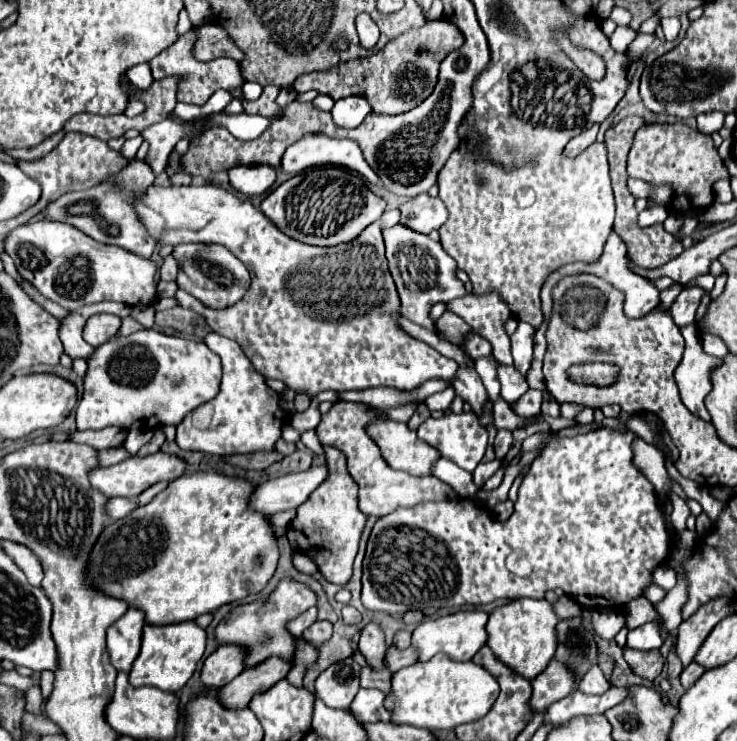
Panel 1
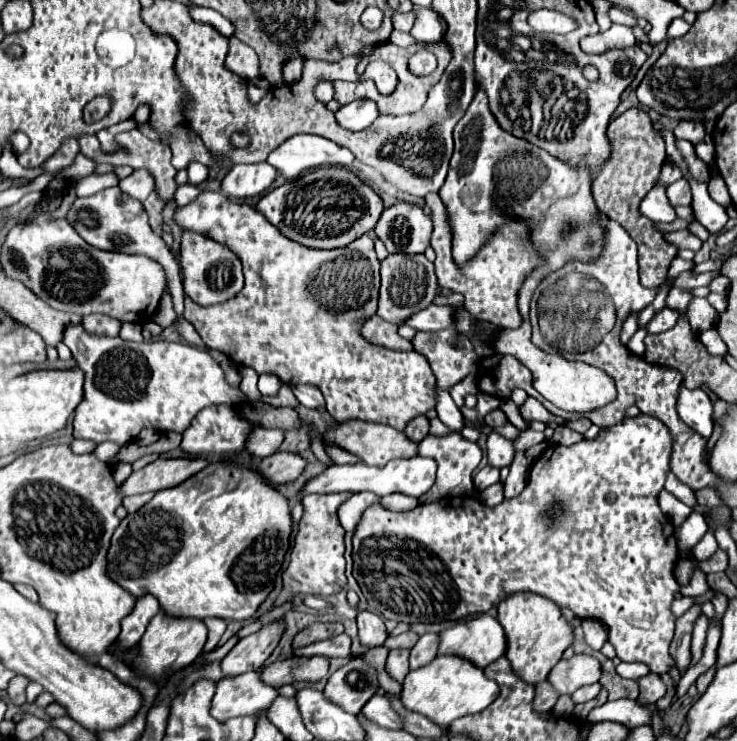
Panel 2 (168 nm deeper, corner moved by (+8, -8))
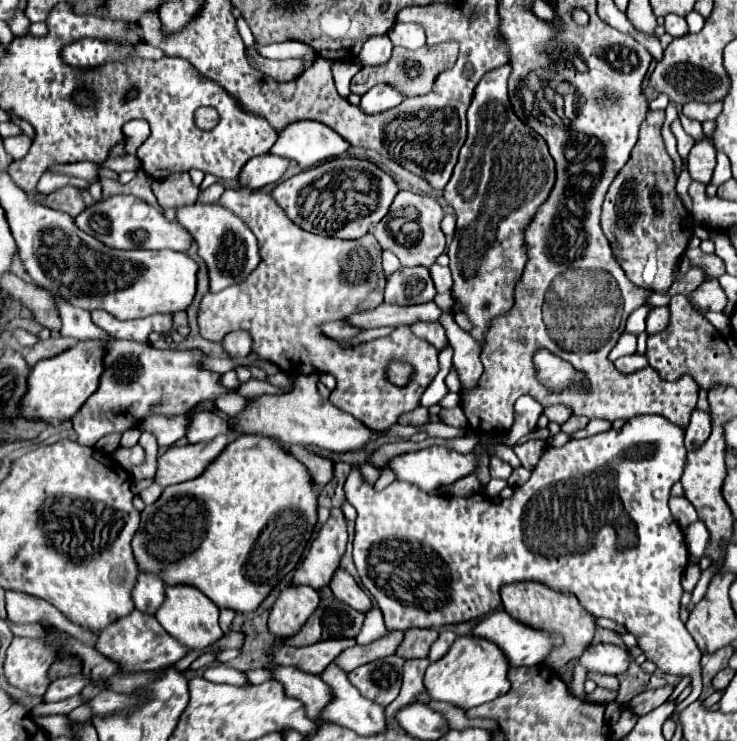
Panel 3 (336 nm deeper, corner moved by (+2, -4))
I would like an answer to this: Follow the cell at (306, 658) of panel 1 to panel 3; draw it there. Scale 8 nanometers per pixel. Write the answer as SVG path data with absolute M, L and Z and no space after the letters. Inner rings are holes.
M259 668L248 671L246 676L249 683L258 685L265 681L270 681L273 672L270 672L267 668Z

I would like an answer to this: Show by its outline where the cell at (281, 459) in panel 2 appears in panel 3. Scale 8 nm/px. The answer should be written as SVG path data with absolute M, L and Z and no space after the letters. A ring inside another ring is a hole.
M289 446L287 448L309 472L311 480L313 480L313 486L325 486L331 476L333 476L333 462L323 458L323 456L317 456L315 452L303 448L303 446Z

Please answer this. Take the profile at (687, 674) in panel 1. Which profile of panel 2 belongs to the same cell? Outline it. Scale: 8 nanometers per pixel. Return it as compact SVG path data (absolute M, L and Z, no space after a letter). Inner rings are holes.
M713 666L713 668L709 668L705 674L701 674L699 678L697 678L697 690L699 690L699 694L703 694L703 692L707 692L707 688L709 688L709 684L713 682L713 676L715 676L715 672L717 672L717 668Z

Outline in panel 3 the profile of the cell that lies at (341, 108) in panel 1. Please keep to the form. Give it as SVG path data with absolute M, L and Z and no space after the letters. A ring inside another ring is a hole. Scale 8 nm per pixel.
M379 84L379 86L371 88L367 94L361 96L359 108L365 114L379 114L379 112L385 112L389 108L395 108L397 104L403 102L403 98L405 96L401 92L397 92L393 86Z

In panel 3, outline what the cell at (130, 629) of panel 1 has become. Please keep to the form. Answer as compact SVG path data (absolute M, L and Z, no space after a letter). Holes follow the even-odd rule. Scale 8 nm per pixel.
M139 574L133 588L133 604L145 614L155 614L165 600L165 584L155 574Z

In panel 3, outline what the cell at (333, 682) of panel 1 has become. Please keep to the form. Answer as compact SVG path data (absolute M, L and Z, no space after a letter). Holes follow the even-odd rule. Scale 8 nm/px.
M389 656L377 662L367 662L357 670L349 672L349 682L361 692L361 696L375 700L381 706L391 704L397 698L397 688L401 686L401 666L403 658Z

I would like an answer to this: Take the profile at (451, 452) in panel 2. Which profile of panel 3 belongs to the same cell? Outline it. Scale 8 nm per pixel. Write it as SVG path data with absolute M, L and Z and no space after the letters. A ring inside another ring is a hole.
M469 474L467 478L459 478L457 482L453 482L449 486L443 486L439 492L451 494L451 496L471 496L471 494L475 494L479 490L481 490L481 484L479 484L477 476Z

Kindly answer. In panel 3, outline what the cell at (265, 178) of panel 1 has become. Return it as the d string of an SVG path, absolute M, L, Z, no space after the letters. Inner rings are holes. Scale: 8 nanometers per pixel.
M273 154L251 158L241 168L239 186L249 188L249 190L259 190L267 184L273 184L285 174L287 164L289 164L287 158L279 158L279 156L273 156Z

